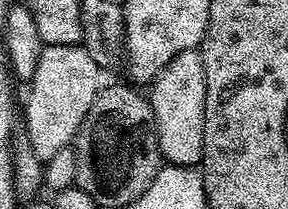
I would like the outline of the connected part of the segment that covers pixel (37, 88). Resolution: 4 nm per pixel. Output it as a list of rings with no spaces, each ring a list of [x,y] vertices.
[[[43,45],[36,72],[28,84],[26,94],[26,131],[24,137],[32,152],[45,164],[60,149],[69,147],[78,135],[84,116],[92,109],[92,100],[96,100],[100,89],[98,82],[100,68],[86,47]]]

